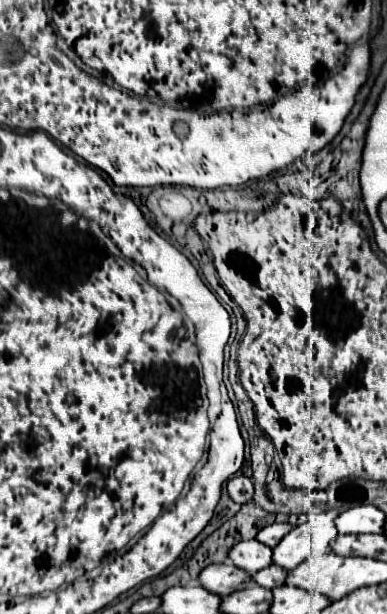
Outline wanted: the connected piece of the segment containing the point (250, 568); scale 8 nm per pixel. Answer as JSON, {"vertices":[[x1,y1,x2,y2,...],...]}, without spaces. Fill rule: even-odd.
{"vertices":[[250,539,250,541,240,541,238,545,234,545,228,553,228,559,248,571,248,573,256,573,258,569,264,569,268,565,272,565,272,549,262,545,260,541,256,539]]}

